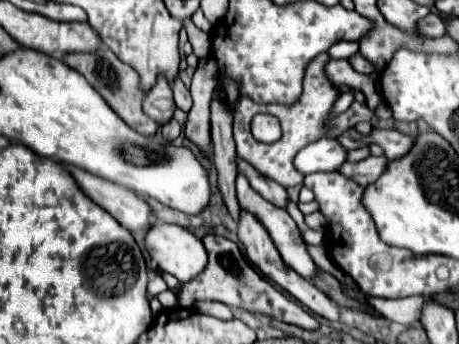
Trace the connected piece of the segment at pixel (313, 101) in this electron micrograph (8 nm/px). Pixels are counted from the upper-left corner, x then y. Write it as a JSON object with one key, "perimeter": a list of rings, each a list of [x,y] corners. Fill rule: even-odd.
{"perimeter":[[[325,53],[325,55],[319,55],[319,59],[315,59],[309,65],[309,71],[305,75],[305,93],[297,101],[297,107],[265,107],[265,105],[253,103],[251,99],[239,99],[237,101],[237,111],[235,111],[235,119],[233,119],[233,137],[235,137],[235,143],[237,143],[237,157],[247,161],[261,175],[277,181],[283,187],[291,187],[291,185],[301,185],[303,183],[303,175],[295,169],[293,159],[295,159],[297,151],[301,151],[309,143],[325,137],[325,121],[327,121],[329,113],[333,111],[333,105],[335,105],[335,101],[339,97],[337,87],[331,83],[331,79],[325,73],[327,61],[329,61],[329,55]],[[259,113],[275,115],[279,119],[281,129],[283,129],[283,135],[281,135],[279,141],[267,145],[267,143],[259,143],[251,135],[251,119],[255,115],[259,115]]]}

